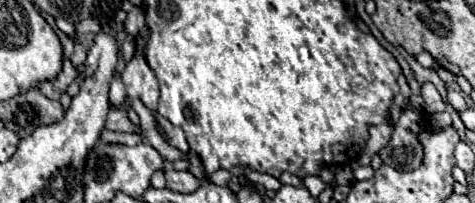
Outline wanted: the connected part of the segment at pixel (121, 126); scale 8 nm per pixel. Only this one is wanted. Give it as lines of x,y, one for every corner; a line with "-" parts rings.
111,110
107,114
107,120
105,120
105,128
107,130
115,130
115,132
141,132
139,126
133,126
127,118
127,112
121,112
121,110

